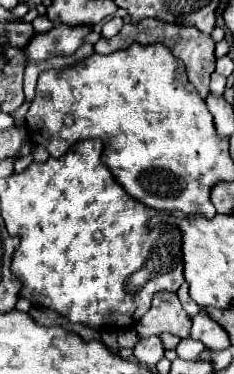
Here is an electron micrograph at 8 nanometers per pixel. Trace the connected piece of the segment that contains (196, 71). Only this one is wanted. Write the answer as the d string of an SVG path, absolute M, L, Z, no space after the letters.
M144 19L140 25L132 25L126 23L122 27L122 31L118 35L114 35L112 39L100 39L94 49L96 53L116 53L122 49L128 49L132 43L162 43L166 45L180 61L184 61L186 65L186 73L188 73L188 81L198 89L198 93L206 99L206 95L210 93L208 83L210 83L210 75L216 69L216 57L214 57L214 41L210 35L198 31L196 27L178 27L172 23L162 23L158 19Z

